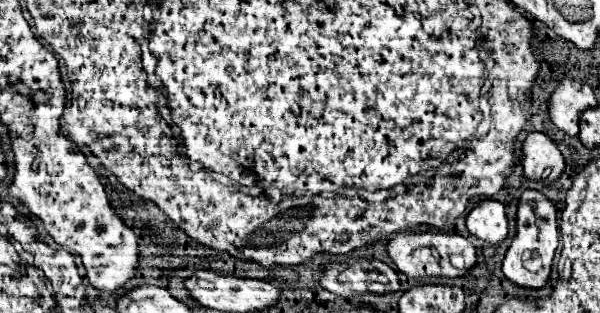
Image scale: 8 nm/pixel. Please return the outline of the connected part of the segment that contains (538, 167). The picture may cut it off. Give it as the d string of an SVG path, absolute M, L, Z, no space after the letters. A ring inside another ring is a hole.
M532 131L522 143L522 169L528 179L540 181L548 173L548 181L556 181L564 169L564 157L546 133Z

